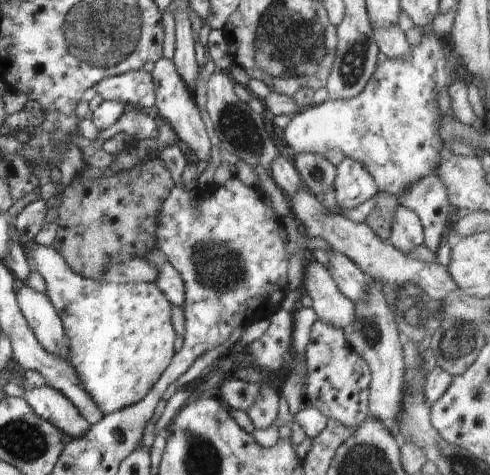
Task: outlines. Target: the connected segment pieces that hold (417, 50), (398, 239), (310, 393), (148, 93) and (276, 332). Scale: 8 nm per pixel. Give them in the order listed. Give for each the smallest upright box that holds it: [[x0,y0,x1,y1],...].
[[284,29,458,196],[388,206,424,253],[305,320,370,429],[94,69,155,112],[247,308,294,371]]

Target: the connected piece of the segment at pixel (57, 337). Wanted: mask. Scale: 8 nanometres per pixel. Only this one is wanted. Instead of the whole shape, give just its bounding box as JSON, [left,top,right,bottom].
[15,283,69,358]

